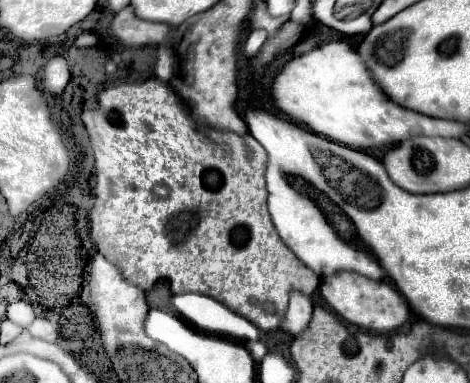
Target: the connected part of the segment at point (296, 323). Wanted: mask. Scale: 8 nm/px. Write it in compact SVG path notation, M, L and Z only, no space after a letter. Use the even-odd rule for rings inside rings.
M291 290L289 292L289 310L283 318L283 324L281 324L281 330L297 336L301 334L307 324L311 322L311 314L313 314L313 304L311 300L301 294L299 290Z

